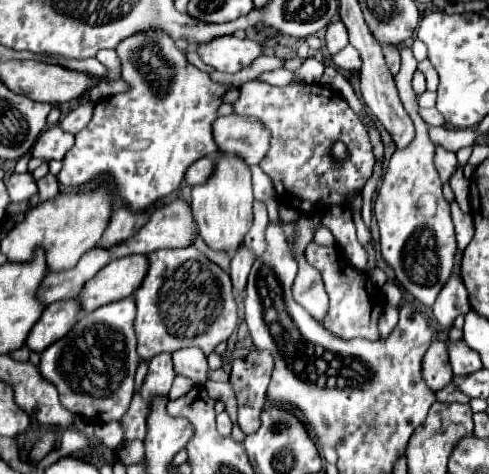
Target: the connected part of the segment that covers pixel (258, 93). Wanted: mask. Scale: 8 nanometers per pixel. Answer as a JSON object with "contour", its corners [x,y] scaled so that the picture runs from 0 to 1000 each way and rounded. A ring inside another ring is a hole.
{"contour":[[[528,169],[503,173],[491,181],[491,207],[479,215],[479,236],[495,245],[524,245],[536,253],[536,262],[556,278],[556,300],[544,333],[532,342],[532,354],[552,371],[569,418],[581,430],[597,430],[597,439],[609,443],[609,451],[650,451],[667,435],[699,435],[712,414],[736,409],[753,376],[761,371],[761,350],[765,350],[765,325],[761,325],[761,304],[753,295],[753,278],[736,249],[724,241],[724,232],[712,224],[712,215],[650,177],[626,177],[626,181],[552,181]],[[679,300],[703,300],[712,316],[712,333],[699,342],[683,342],[675,312]]]}

